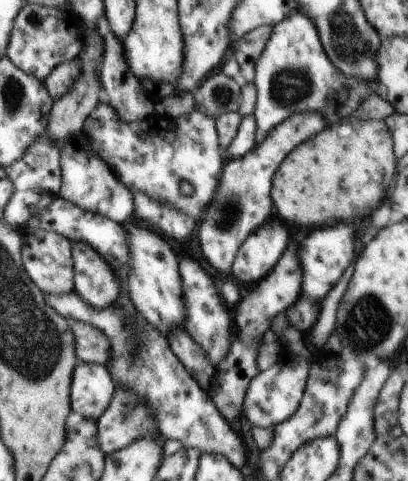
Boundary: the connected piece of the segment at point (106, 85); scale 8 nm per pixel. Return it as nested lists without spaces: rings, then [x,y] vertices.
[[[104,17],[98,20],[98,32],[104,41],[99,74],[102,88],[108,94],[107,103],[118,112],[119,118],[122,121],[130,123],[133,121],[137,122],[139,119],[145,119],[147,114],[153,112],[153,104],[145,96],[145,88],[143,88],[141,81],[133,76],[133,71],[124,53],[122,40],[116,37],[116,34],[111,30],[110,22]]]

